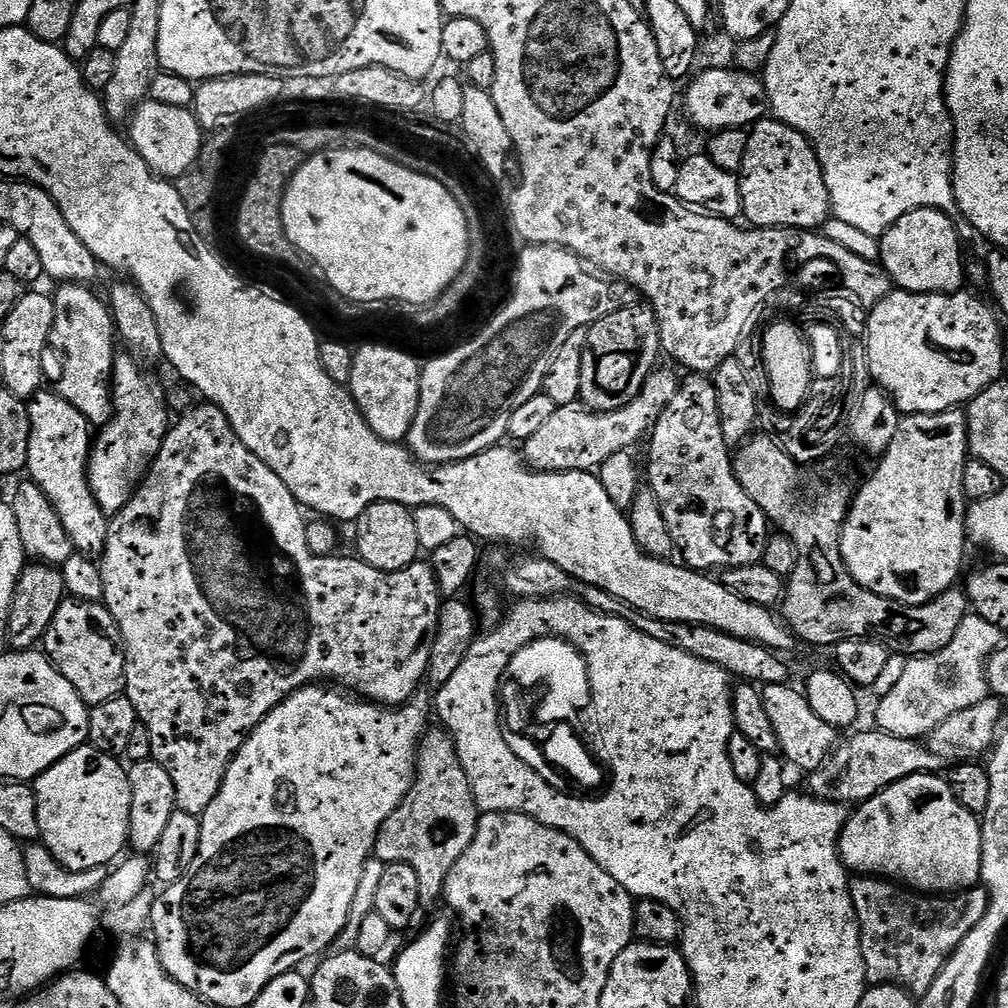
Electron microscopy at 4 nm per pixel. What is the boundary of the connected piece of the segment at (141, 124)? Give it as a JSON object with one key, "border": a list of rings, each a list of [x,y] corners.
{"border":[[[145,99],[135,108],[131,117],[130,143],[148,167],[161,178],[179,178],[200,159],[200,135],[202,129],[196,121],[196,113],[178,106],[162,106],[162,102]]]}

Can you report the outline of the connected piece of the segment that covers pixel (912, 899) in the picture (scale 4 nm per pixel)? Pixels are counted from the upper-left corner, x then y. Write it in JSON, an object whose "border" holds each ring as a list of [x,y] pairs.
{"border":[[[856,878],[851,881],[850,887],[852,905],[860,927],[860,949],[867,983],[899,984],[917,998],[927,994],[934,978],[938,978],[953,950],[988,913],[988,894],[980,886],[965,891],[955,898],[933,898],[931,895],[911,891],[899,883],[889,882],[883,878]]]}

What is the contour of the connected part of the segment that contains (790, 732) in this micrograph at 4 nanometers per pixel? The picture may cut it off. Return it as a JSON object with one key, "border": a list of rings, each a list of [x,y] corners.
{"border":[[[791,683],[763,685],[762,695],[766,714],[774,726],[774,734],[778,734],[780,752],[789,765],[801,768],[804,774],[813,772],[824,763],[829,752],[838,743],[837,729],[832,728],[814,710],[810,710],[810,702],[799,687],[792,688]]]}

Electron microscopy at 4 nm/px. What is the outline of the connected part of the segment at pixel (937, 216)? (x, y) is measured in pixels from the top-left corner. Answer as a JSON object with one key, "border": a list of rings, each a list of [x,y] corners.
{"border":[[[919,208],[894,222],[884,231],[884,235],[879,237],[880,256],[879,263],[883,264],[888,272],[888,277],[897,289],[906,292],[958,292],[966,284],[966,259],[960,253],[962,241],[960,236],[954,230],[954,222],[946,218],[936,208]]]}

